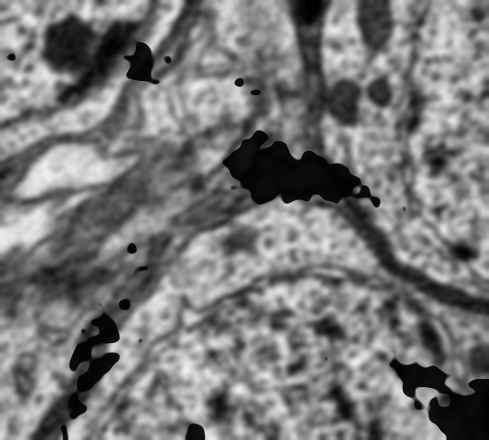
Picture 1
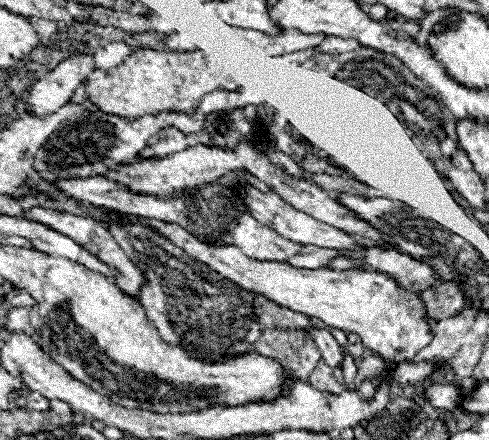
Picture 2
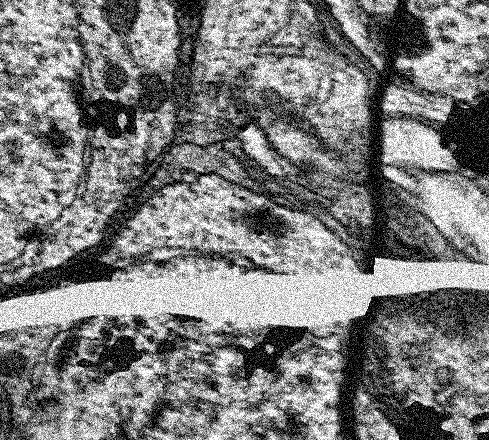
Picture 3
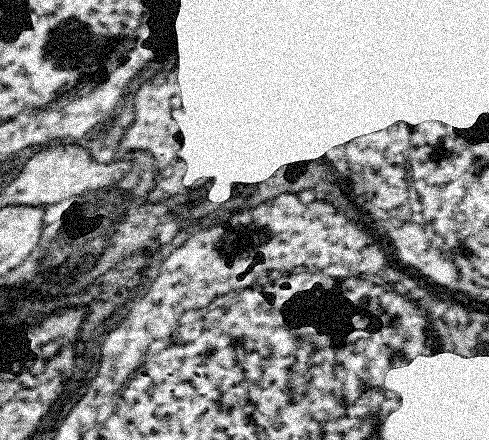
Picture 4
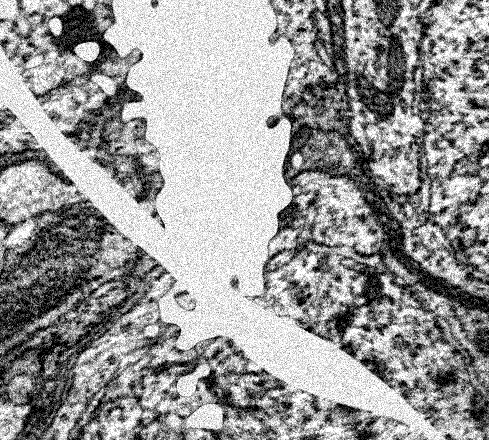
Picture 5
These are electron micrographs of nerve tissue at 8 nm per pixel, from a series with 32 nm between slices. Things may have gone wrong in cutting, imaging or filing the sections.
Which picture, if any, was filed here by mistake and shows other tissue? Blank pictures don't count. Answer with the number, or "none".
2

